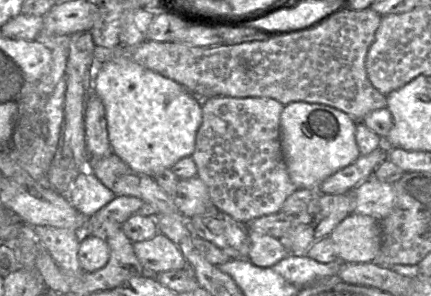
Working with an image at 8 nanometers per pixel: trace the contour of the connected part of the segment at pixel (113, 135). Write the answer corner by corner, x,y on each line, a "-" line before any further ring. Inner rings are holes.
107,60
95,69
93,91
104,105
112,152
132,170
153,177
193,154
203,100
182,85
133,61

